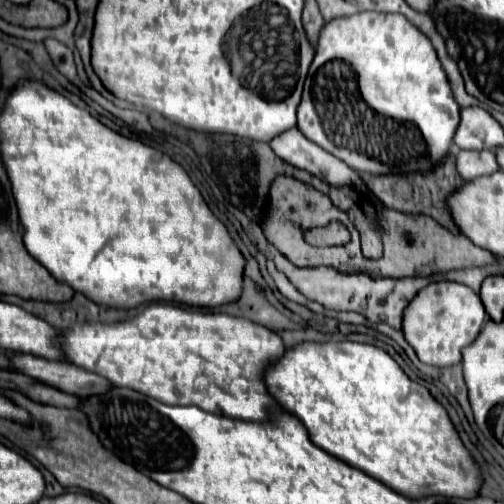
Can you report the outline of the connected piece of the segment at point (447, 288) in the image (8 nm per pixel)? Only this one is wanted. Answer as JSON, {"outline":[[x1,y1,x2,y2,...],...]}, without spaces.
{"outline":[[432,282,414,296,412,304,408,304,402,330,408,344,416,350,420,362,446,368,456,366,462,360,462,348,476,340,486,320,488,314,484,304,472,288,458,282]]}

